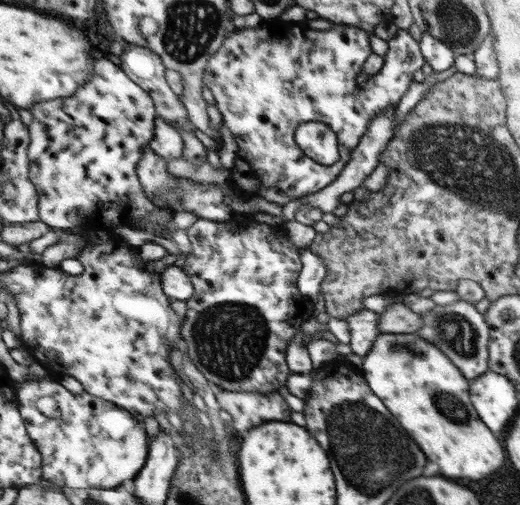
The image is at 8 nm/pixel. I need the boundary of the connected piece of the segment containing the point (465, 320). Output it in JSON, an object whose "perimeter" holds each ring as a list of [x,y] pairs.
{"perimeter":[[[460,299],[450,305],[435,305],[420,316],[421,328],[416,333],[446,354],[466,379],[476,379],[484,374],[488,369],[488,325],[474,305]]]}

